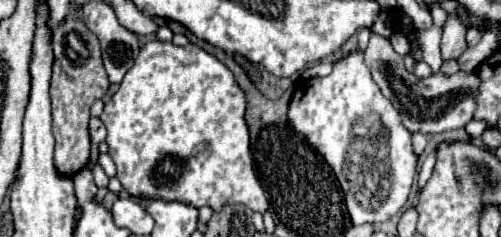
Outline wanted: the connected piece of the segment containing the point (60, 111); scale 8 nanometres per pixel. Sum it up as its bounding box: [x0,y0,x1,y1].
[53,21,109,177]

